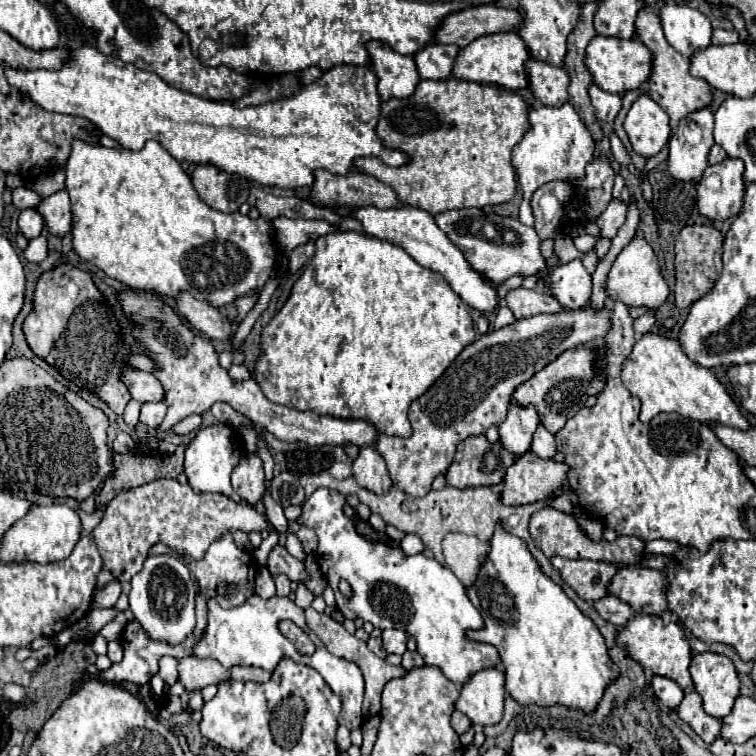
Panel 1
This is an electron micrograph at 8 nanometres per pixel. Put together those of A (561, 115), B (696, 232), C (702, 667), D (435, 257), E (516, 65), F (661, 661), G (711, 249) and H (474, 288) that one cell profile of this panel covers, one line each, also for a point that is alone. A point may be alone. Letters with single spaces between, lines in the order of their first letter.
A
B G
C
D H
E
F

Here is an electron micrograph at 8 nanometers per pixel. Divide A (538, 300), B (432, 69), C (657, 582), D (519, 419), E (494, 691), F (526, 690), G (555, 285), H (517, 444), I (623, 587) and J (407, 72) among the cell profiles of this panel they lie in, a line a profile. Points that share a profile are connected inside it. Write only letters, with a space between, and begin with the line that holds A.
A
B
C I
D H
E
F
G
J

